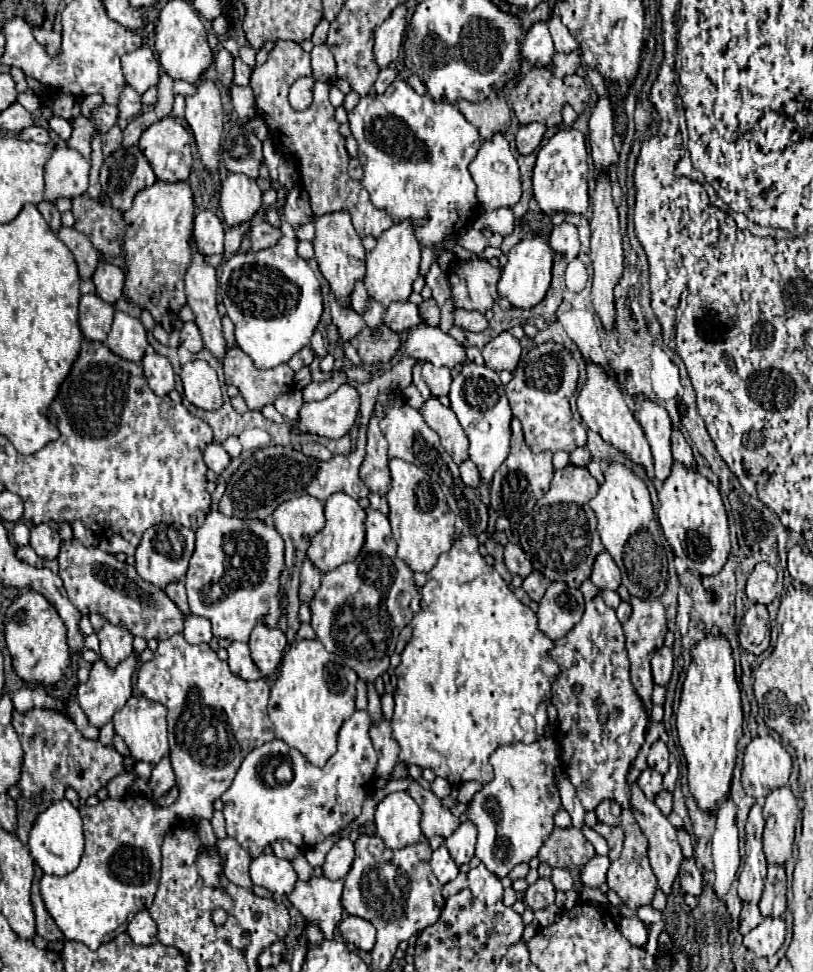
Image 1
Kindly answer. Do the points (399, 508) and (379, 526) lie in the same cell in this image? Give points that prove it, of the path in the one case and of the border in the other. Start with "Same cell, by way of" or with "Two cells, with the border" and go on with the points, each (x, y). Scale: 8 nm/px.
Two cells, with the border (387, 516), (390, 521), (392, 536), (395, 543), (397, 543), (398, 558), (403, 560), (403, 563), (406, 563), (411, 571)

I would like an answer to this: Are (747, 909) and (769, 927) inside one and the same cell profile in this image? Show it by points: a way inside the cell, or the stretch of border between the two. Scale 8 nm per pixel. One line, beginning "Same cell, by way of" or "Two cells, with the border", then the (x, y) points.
Two cells, with the border (743, 937), (746, 934), (748, 934), (750, 930), (756, 928), (756, 926), (758, 926), (758, 924), (762, 922), (763, 918)

